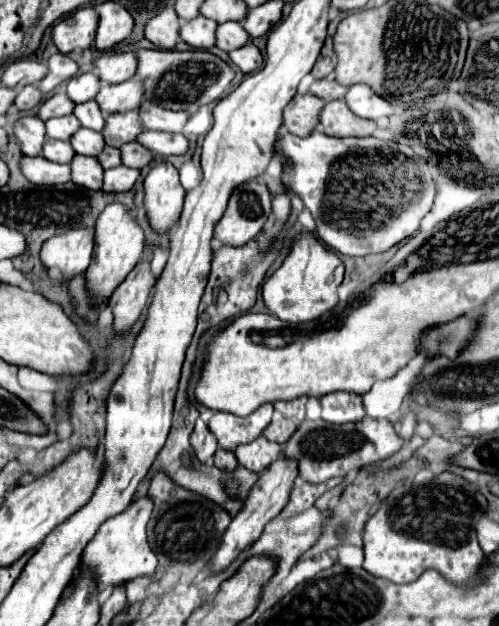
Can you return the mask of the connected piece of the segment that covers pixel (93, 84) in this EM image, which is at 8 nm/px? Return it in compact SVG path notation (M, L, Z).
M86 72L86 74L80 74L80 76L74 76L66 82L66 94L72 102L80 104L80 102L88 102L92 100L96 94L98 94L100 86L98 86L98 78L96 74L92 72Z

